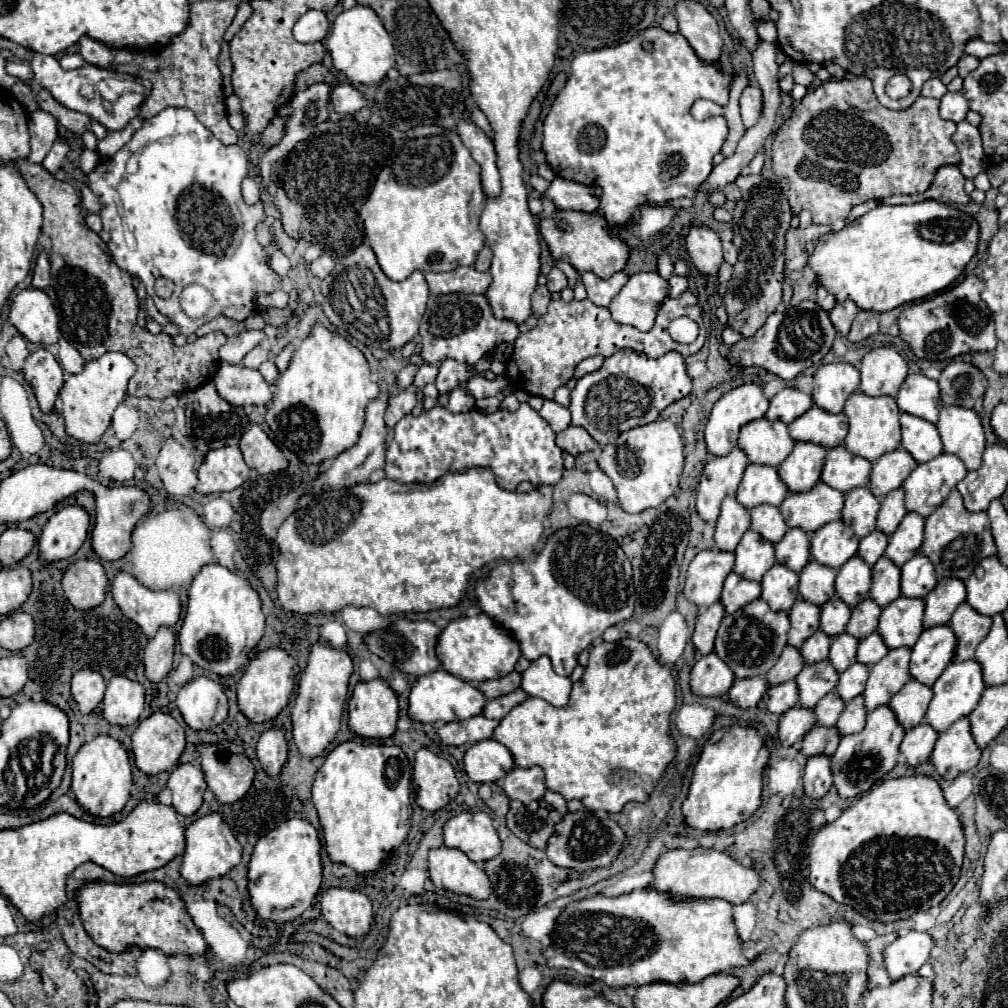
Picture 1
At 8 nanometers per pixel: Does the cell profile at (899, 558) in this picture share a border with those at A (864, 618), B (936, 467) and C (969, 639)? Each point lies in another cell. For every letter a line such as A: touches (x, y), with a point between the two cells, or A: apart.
A: apart
B: touches (918, 513)
C: apart

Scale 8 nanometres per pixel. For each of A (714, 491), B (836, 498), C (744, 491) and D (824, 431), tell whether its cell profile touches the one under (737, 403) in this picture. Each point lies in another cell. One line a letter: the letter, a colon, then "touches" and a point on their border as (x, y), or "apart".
A: touches (725, 453)
B: apart
C: apart
D: apart

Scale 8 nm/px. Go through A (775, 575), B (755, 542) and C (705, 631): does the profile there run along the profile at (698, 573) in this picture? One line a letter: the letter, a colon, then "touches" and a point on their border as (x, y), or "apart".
A: apart
B: touches (735, 560)
C: touches (710, 605)

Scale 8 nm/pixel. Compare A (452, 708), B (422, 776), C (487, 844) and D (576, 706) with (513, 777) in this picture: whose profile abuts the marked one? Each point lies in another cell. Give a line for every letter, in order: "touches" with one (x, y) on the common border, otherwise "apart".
A: apart
B: apart
C: apart
D: touches (537, 766)

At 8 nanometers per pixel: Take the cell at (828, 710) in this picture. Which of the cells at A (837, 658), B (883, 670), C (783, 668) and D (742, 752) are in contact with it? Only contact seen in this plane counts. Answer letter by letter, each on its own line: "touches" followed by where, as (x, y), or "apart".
A: apart
B: apart
C: apart
D: apart

